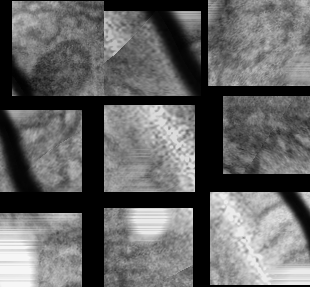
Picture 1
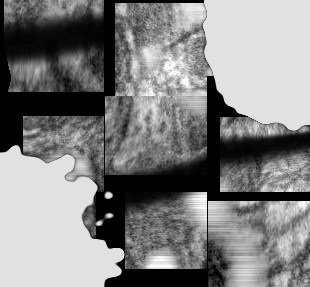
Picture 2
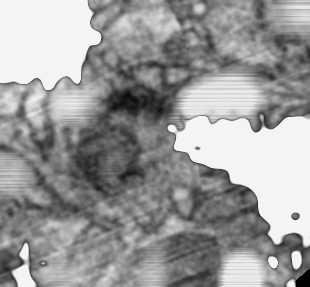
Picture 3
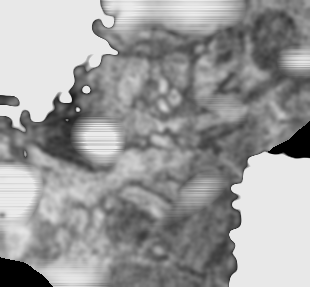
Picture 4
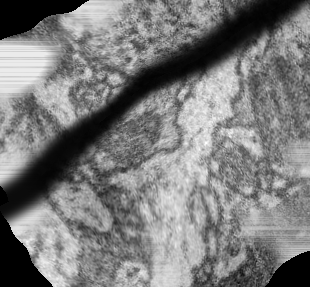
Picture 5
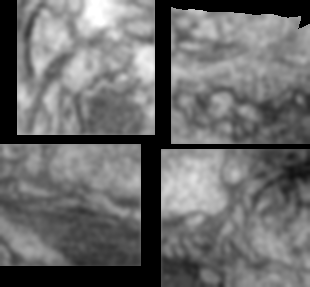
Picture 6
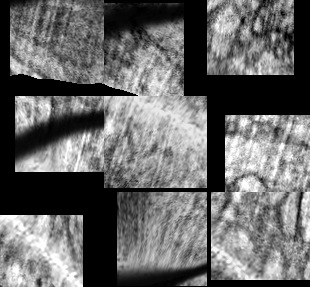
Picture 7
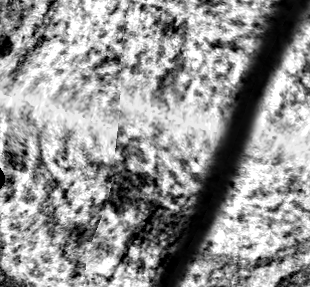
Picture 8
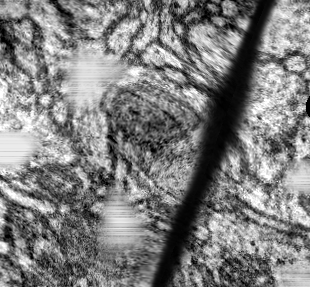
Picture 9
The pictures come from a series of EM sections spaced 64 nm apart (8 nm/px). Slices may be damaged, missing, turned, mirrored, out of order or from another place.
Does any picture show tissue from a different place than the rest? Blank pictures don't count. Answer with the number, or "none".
8

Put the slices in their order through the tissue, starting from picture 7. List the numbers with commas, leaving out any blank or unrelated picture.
7, 6, 2, 9, 3, 1, 4, 5

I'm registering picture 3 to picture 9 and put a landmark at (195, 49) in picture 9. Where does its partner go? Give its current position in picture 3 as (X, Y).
(114, 57)

